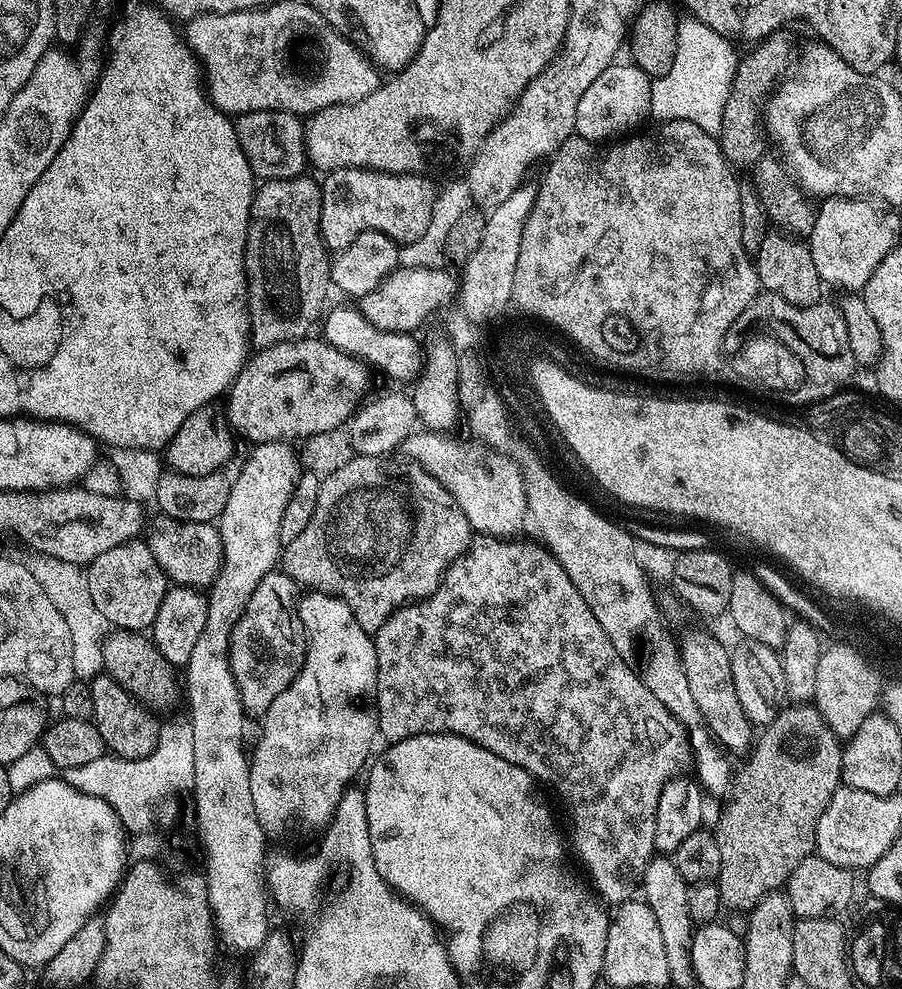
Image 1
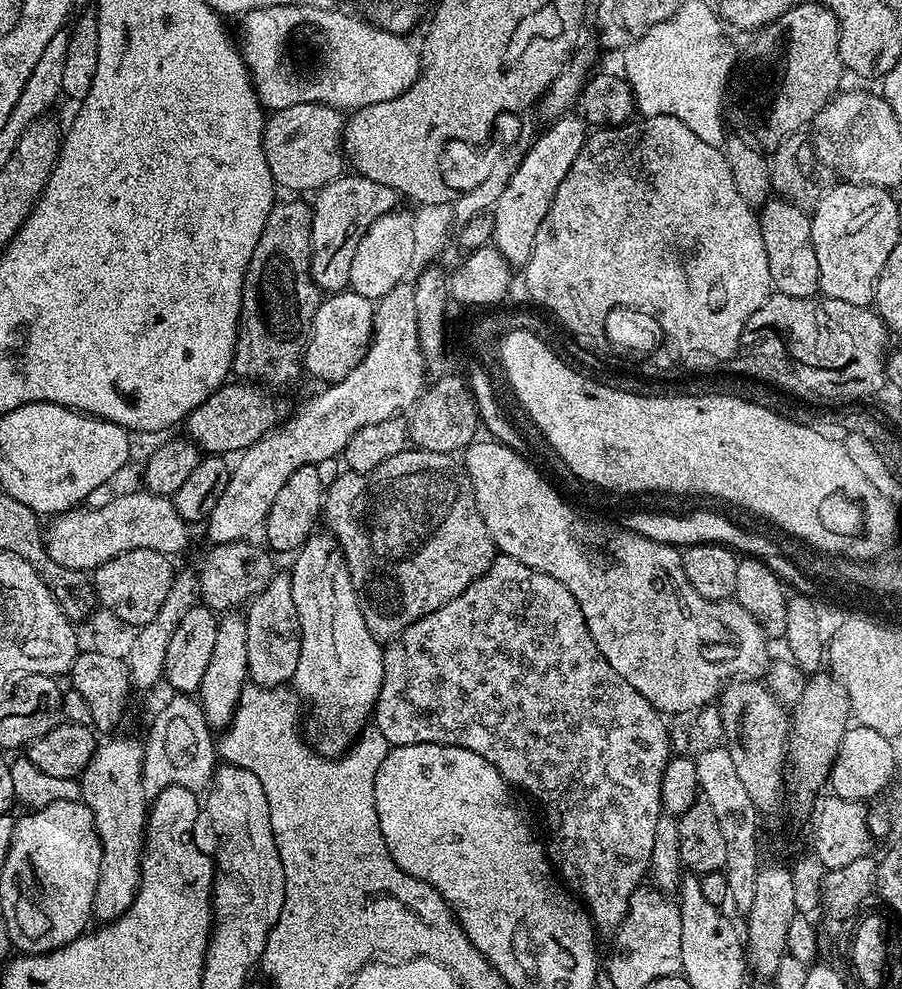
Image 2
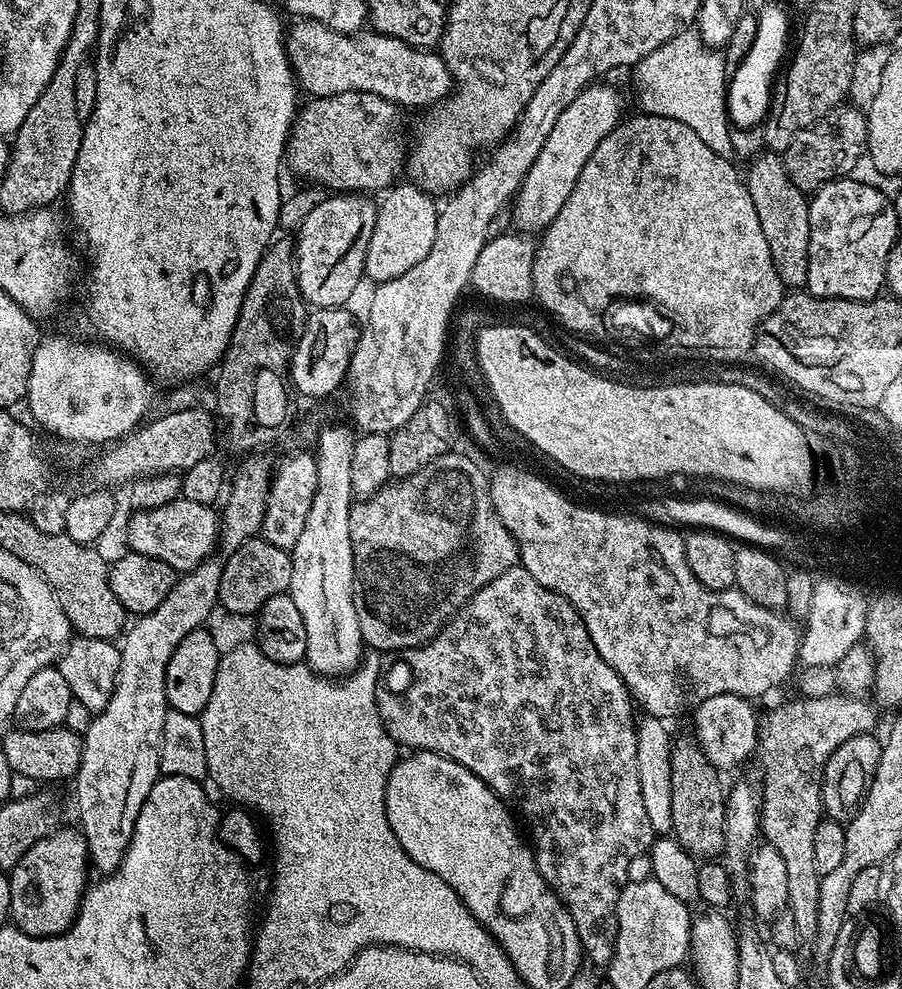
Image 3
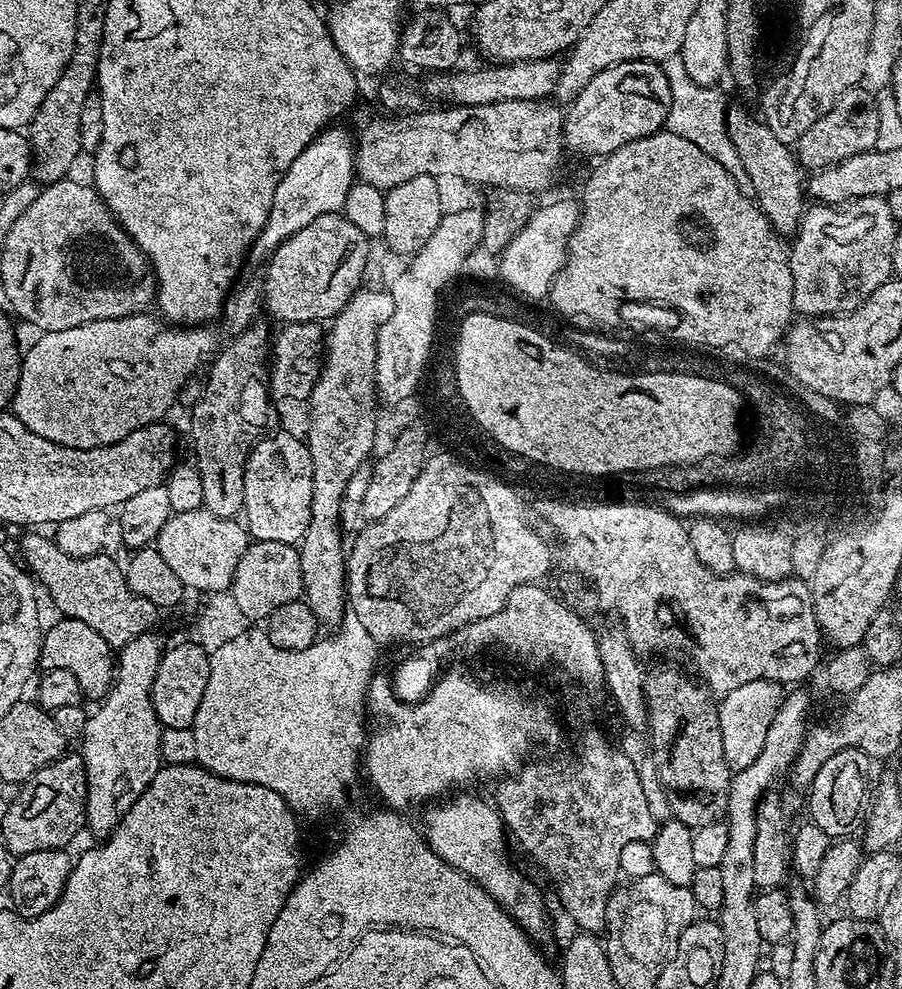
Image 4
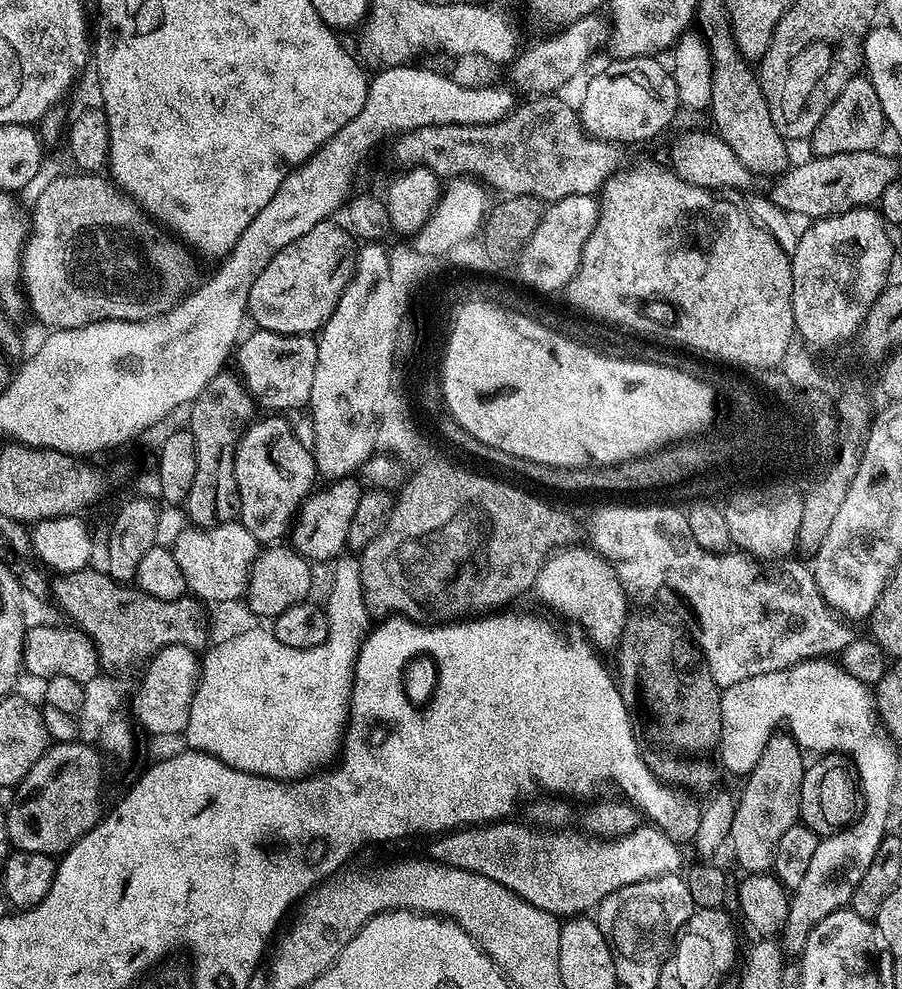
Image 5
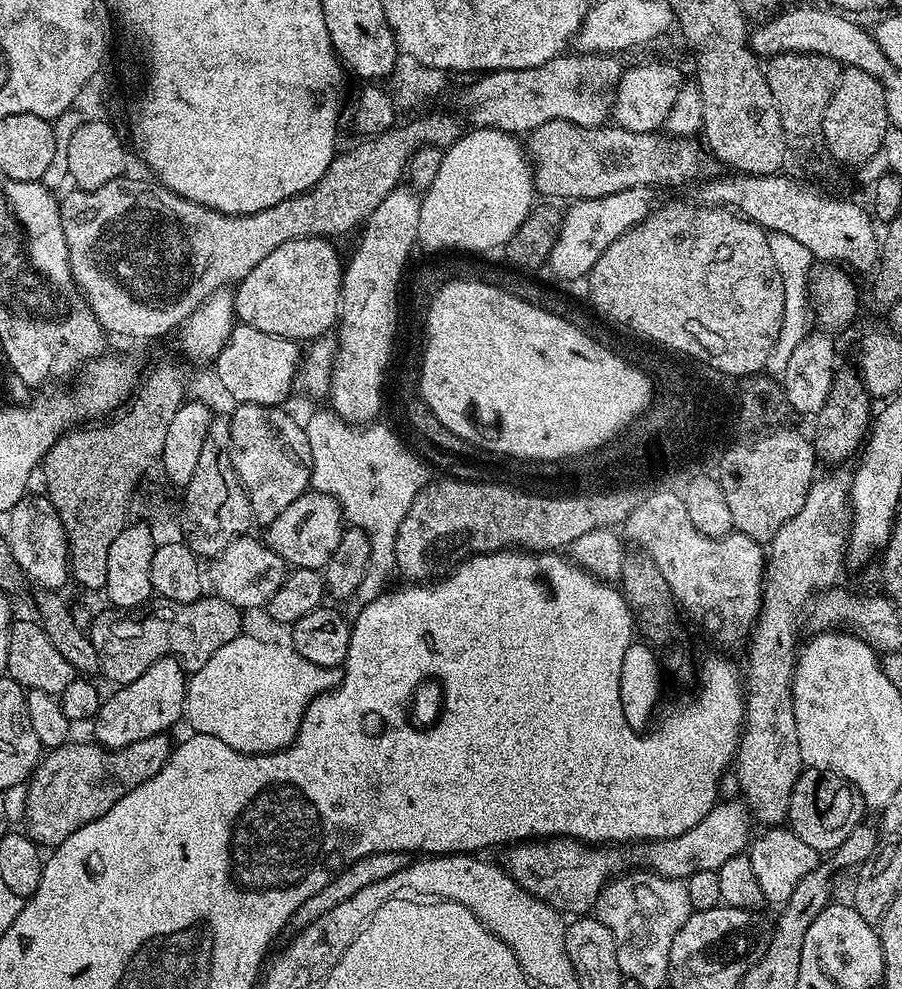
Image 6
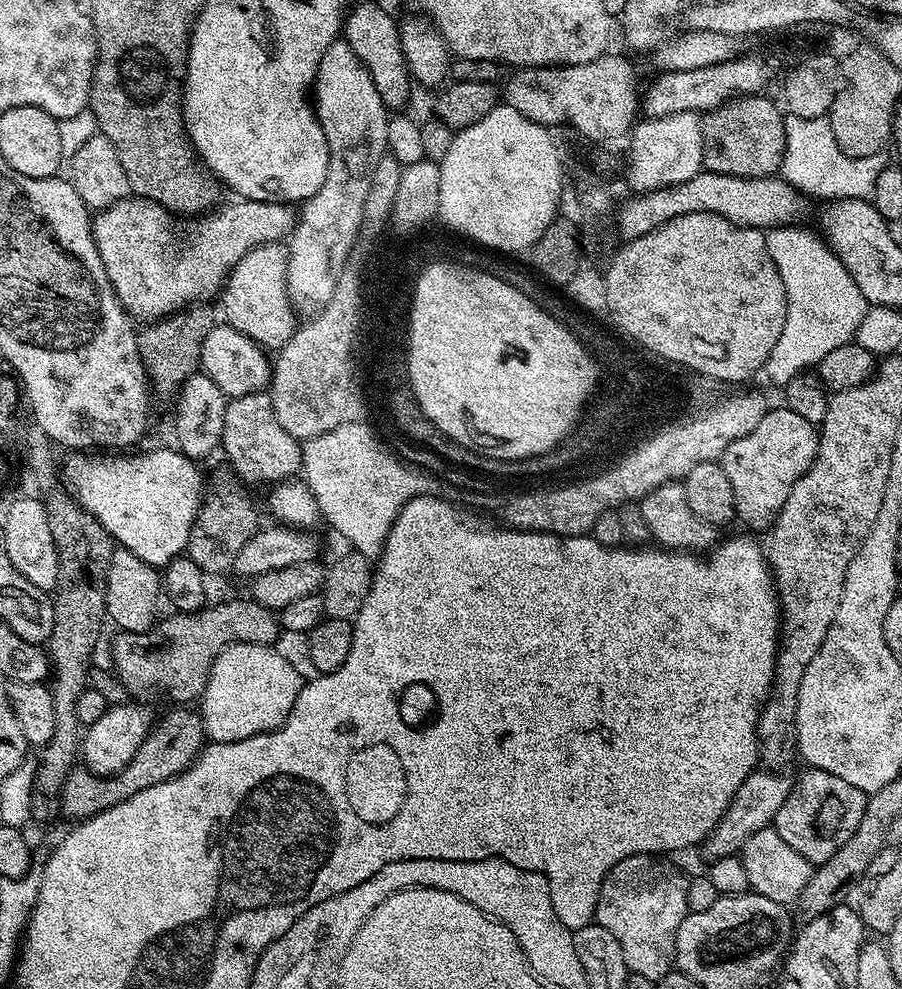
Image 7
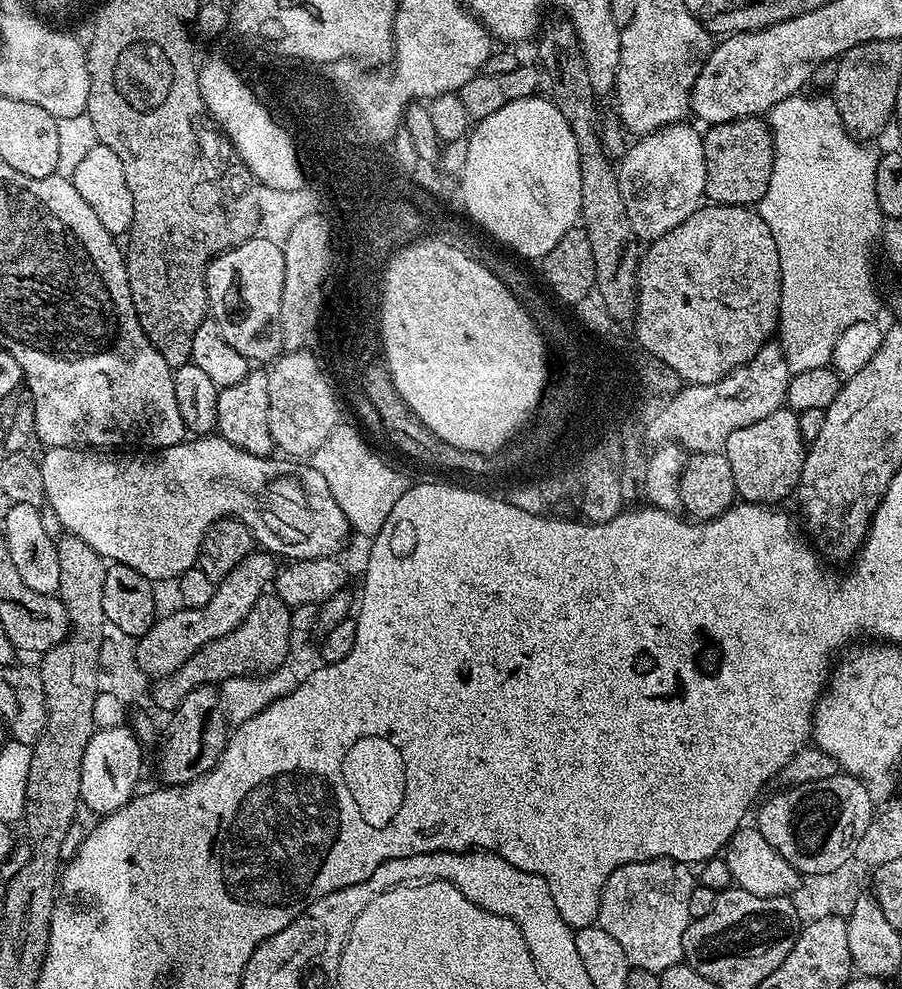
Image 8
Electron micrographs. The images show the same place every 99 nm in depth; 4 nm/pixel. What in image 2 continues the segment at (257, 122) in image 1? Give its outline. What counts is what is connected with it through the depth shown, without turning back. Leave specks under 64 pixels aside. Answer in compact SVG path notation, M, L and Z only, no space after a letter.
M328 104L275 109L264 122L264 153L272 181L281 189L289 188L292 194L312 194L345 175L346 157L342 151L345 123L345 113Z

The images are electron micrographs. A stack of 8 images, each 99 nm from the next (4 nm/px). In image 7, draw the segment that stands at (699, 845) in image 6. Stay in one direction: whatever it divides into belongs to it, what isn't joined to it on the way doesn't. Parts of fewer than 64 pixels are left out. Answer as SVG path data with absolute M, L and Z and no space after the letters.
M757 770L751 772L742 786L738 786L738 794L732 799L726 814L704 840L702 851L706 861L713 862L737 855L750 834L758 834L758 830L769 827L775 821L778 810L782 810L782 802L786 802L794 783L793 777L788 777L786 773L784 770Z

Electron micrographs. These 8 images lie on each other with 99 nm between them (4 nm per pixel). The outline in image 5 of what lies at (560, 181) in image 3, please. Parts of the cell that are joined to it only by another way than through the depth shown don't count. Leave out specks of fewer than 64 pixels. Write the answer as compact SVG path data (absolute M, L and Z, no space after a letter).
M655 55L635 56L625 60L613 59L597 76L588 80L584 88L584 97L578 103L580 120L589 136L596 136L599 140L609 140L612 144L629 146L628 144L640 144L643 140L652 140L663 128L668 128L680 108L680 99L676 83L671 71L659 64Z

